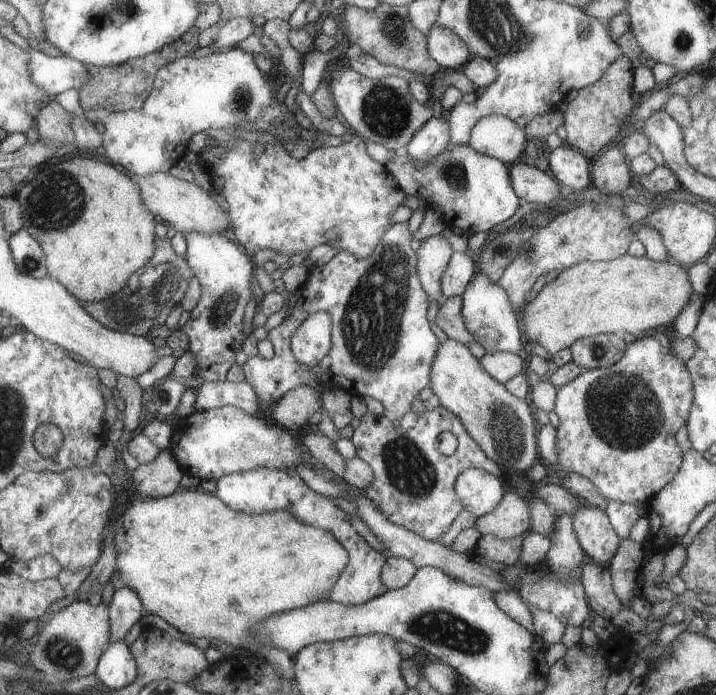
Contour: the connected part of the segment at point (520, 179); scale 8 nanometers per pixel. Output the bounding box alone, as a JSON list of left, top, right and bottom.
[509,163,560,204]

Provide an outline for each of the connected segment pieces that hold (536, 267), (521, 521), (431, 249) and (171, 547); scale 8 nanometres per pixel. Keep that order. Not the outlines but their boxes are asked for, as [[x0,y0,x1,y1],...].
[[497,202,635,313],[473,491,530,538],[416,233,453,306],[114,488,348,652]]

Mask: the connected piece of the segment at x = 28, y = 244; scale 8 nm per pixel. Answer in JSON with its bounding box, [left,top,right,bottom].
[9,227,47,279]

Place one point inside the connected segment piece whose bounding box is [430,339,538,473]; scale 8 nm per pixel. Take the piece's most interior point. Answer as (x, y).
(498, 420)

